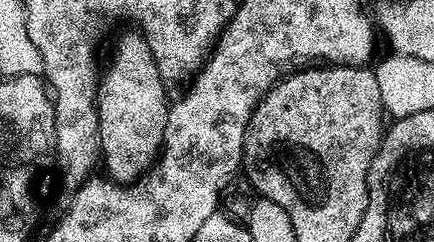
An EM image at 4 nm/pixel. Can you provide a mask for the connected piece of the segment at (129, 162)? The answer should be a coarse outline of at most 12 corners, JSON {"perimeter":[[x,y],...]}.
{"perimeter":[[142,32],[97,81],[101,165],[123,185],[155,164],[168,86]]}

